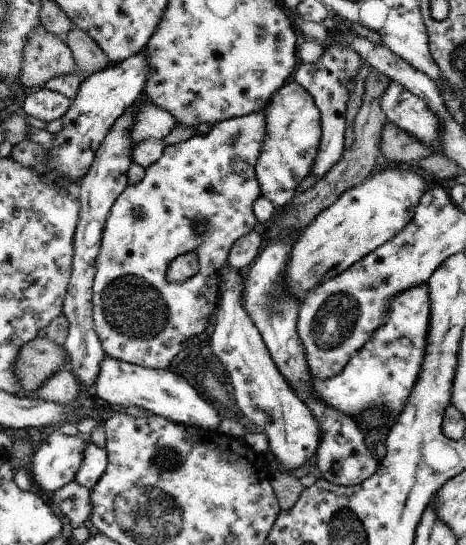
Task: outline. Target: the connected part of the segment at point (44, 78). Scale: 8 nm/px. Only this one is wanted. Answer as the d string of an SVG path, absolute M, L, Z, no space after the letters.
M42 24L34 28L24 44L19 82L33 90L35 86L44 87L52 78L77 71L72 51L64 39L48 32Z

